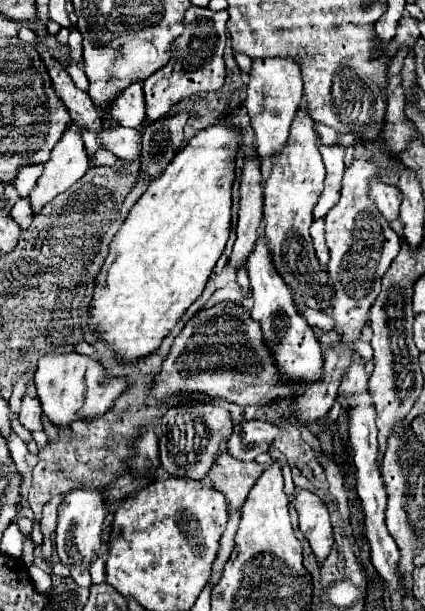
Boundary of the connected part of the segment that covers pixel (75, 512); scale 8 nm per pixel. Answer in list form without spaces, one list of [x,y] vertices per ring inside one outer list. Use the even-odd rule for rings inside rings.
[[[74,489],[70,493],[66,493],[62,505],[58,507],[58,525],[56,525],[56,553],[60,557],[60,561],[70,567],[72,571],[72,579],[82,585],[82,587],[90,587],[90,573],[88,567],[94,559],[100,557],[100,551],[104,547],[104,521],[106,521],[108,509],[102,501],[102,493],[100,489]]]

